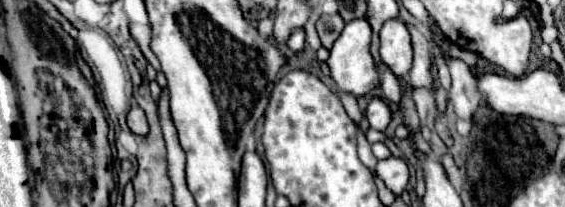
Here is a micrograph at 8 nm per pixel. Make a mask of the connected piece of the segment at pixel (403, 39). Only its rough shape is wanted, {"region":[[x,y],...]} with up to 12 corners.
{"region":[[387,19],[379,31],[381,57],[397,77],[413,61],[411,35],[401,19]]}

